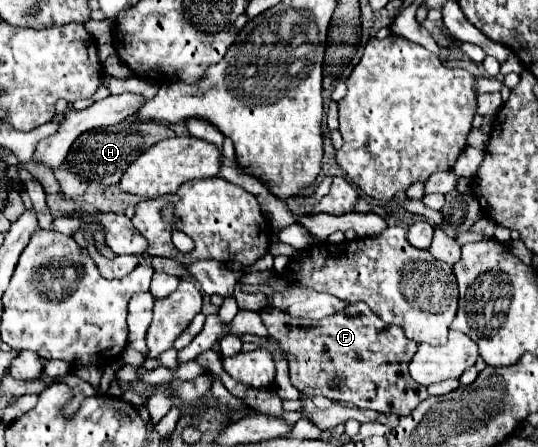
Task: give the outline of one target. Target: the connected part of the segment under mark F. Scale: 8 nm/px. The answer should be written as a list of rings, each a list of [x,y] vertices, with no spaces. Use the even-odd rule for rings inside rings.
[[[361,302],[349,304],[341,314],[321,318],[321,320],[293,318],[285,314],[285,310],[267,306],[261,312],[261,320],[267,326],[269,336],[279,340],[283,350],[287,352],[291,384],[305,396],[325,396],[337,402],[347,402],[351,406],[365,406],[375,412],[385,412],[385,414],[393,412],[397,416],[411,414],[411,410],[415,410],[419,402],[429,398],[427,388],[417,384],[407,370],[413,354],[417,352],[417,342],[405,338],[399,326],[387,324],[375,314],[371,314],[369,306]]]

